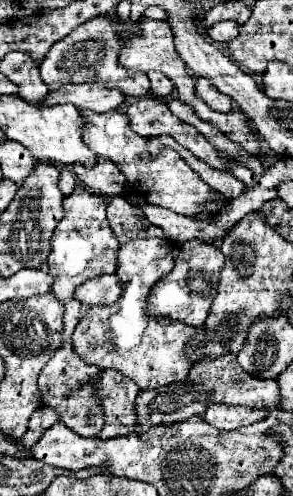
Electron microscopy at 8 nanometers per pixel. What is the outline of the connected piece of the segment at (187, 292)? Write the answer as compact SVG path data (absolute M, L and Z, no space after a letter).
M187 241L187 243L177 243L177 247L173 249L173 259L175 259L173 271L169 273L169 277L161 279L153 287L147 307L155 315L169 315L171 319L183 321L191 327L203 327L211 303L217 295L217 281L225 257L221 257L221 251L213 245L199 245L197 241Z

